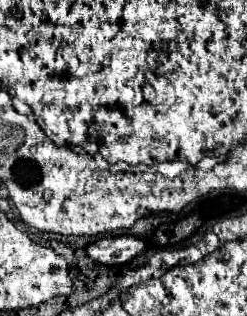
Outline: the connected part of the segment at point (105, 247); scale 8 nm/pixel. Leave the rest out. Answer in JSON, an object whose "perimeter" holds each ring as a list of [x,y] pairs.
{"perimeter":[[[104,237],[88,247],[90,259],[104,265],[128,265],[132,259],[148,249],[148,241],[138,241],[136,237]]]}

